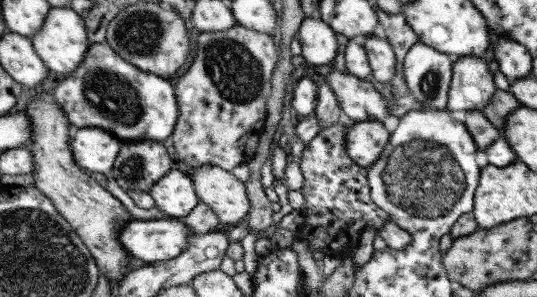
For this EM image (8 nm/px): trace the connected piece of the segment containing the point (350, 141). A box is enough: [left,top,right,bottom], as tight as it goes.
[345,121,389,169]

